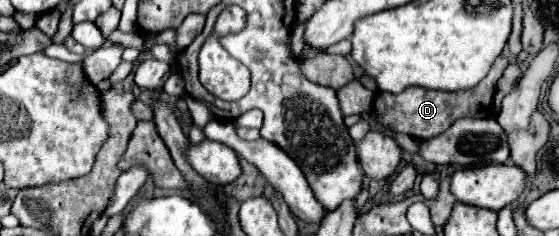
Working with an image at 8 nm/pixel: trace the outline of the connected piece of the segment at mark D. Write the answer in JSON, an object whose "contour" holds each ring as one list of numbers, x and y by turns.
{"contour":[[502,54,494,64,488,76,474,88,474,90,462,90,462,92,440,92,440,90,424,90,418,86,410,86,400,94,388,94,380,92,374,100,374,108,378,114,378,122,386,130,408,134,416,140,428,140,444,130,448,130,458,118,488,118,492,114,492,98,496,90,496,82,504,74,508,66,508,56]]}

